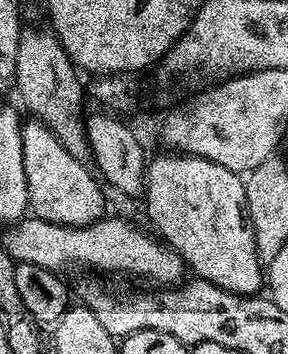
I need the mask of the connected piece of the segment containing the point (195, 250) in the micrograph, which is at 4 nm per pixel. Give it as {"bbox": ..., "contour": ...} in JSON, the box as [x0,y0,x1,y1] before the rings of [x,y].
{"bbox":[143,154,263,296],"contour":[[[165,154],[169,156],[157,156],[148,161],[145,169],[145,190],[143,193],[143,212],[149,215],[149,220],[154,224],[156,235],[160,237],[164,243],[168,244],[174,252],[181,256],[181,261],[184,262],[186,269],[196,279],[206,280],[215,286],[219,286],[223,290],[233,292],[236,296],[251,296],[260,293],[263,288],[263,265],[261,260],[257,257],[255,250],[255,236],[253,228],[249,225],[249,217],[245,210],[245,181],[240,175],[231,170],[227,170],[223,166],[219,166],[210,160],[204,160],[198,156],[191,156],[188,154]]]}

